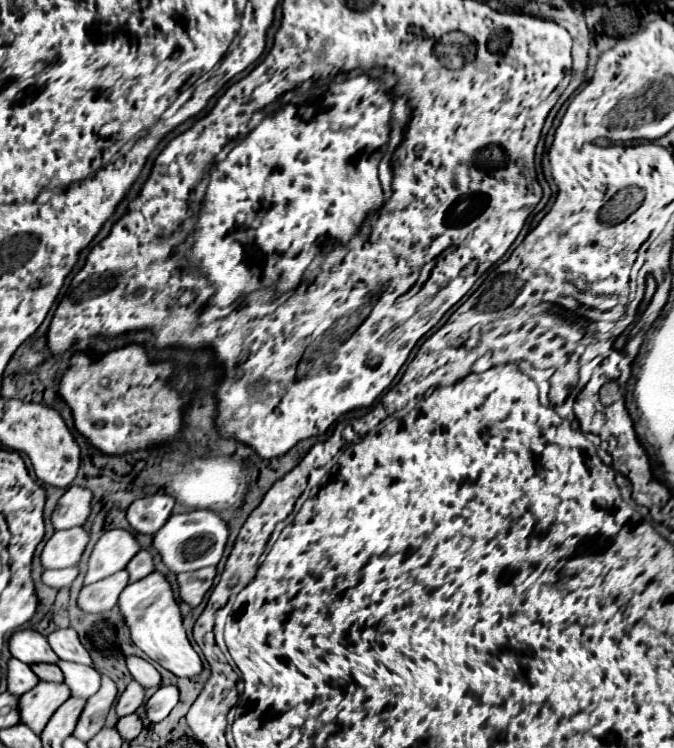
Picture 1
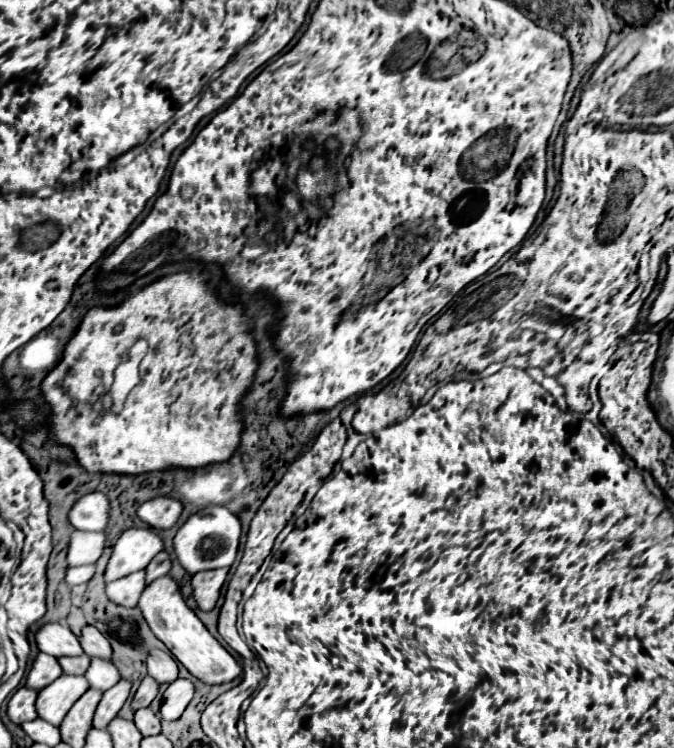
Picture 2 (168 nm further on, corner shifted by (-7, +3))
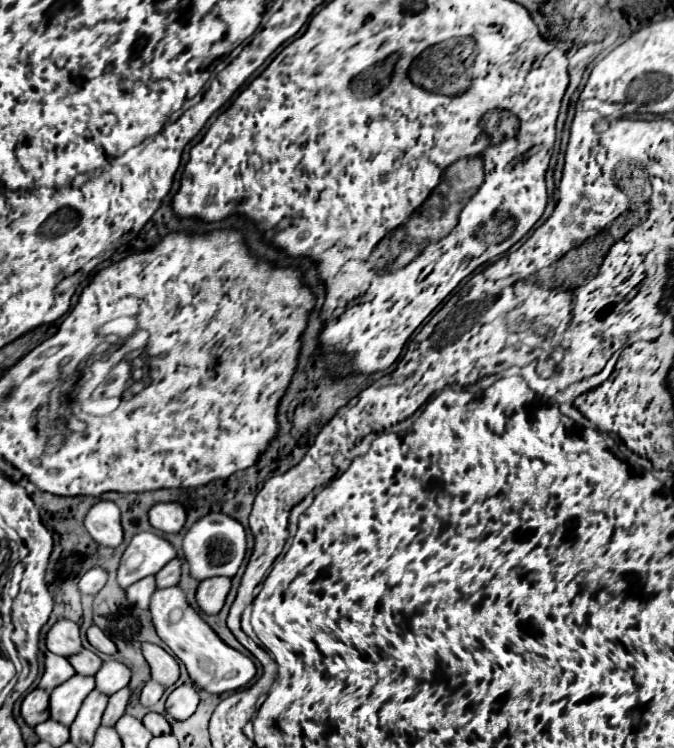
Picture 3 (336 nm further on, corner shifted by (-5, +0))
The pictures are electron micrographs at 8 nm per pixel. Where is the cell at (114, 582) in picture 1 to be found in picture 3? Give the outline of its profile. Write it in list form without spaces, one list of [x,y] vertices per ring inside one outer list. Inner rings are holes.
[[[147,576],[147,578],[137,580],[129,588],[125,588],[125,598],[135,608],[147,608],[149,606],[149,598],[151,598],[151,594],[153,594],[155,588],[157,588],[155,586],[155,578],[153,576]]]

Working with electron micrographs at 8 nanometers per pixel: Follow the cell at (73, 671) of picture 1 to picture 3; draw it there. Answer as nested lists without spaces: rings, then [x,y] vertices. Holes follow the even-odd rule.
[[[109,660],[101,666],[101,670],[95,674],[95,680],[97,680],[97,690],[111,696],[113,692],[125,688],[129,684],[129,678],[131,678],[131,672],[125,664],[117,662],[117,660]]]

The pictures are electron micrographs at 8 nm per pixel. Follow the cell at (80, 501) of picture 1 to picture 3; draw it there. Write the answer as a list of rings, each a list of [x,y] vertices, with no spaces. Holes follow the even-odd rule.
[[[111,500],[97,502],[83,520],[85,530],[99,546],[119,546],[123,540],[123,528],[119,520],[119,508]]]

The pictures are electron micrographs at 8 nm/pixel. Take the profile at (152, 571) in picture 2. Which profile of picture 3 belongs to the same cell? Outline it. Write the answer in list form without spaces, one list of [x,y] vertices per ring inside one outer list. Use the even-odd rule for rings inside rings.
[[[175,558],[171,562],[167,562],[157,574],[155,574],[155,582],[157,588],[165,588],[165,586],[177,586],[181,576],[181,562]]]

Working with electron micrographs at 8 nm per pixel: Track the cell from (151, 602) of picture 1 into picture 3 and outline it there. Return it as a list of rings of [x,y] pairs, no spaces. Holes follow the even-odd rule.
[[[163,588],[155,590],[151,596],[151,622],[157,630],[157,636],[173,650],[173,654],[185,664],[191,680],[197,688],[203,688],[211,694],[235,692],[243,688],[255,676],[255,664],[251,658],[241,652],[229,648],[203,620],[201,616],[187,604],[181,588]]]

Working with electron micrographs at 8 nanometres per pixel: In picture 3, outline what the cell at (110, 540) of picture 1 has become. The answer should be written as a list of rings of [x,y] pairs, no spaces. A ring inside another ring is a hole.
[[[139,532],[131,538],[129,546],[125,548],[119,568],[117,568],[117,584],[127,588],[129,584],[157,574],[165,562],[177,556],[175,548],[153,532]]]

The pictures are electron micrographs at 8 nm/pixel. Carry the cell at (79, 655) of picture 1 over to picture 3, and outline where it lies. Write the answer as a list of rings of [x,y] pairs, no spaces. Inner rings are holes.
[[[91,626],[91,628],[87,630],[87,640],[89,640],[89,644],[91,644],[95,650],[99,650],[99,652],[103,652],[103,654],[115,654],[115,652],[117,652],[115,644],[113,644],[97,626]]]

